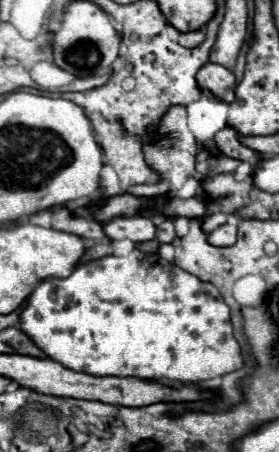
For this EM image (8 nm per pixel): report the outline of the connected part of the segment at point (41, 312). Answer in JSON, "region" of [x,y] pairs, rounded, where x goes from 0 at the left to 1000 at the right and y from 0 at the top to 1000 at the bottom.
{"region":[[[477,553],[462,566],[376,566],[355,575],[326,575],[305,580],[290,588],[276,588],[276,597],[247,611],[247,615],[183,615],[147,624],[125,646],[111,650],[111,659],[97,664],[90,686],[75,690],[75,730],[118,752],[118,761],[133,761],[183,796],[254,814],[254,819],[283,819],[283,823],[312,823],[333,832],[484,832],[484,836],[513,836],[513,841],[634,841],[634,845],[720,845],[720,841],[756,841],[756,836],[785,836],[806,832],[821,823],[842,823],[857,814],[871,814],[871,788],[864,788],[864,770],[835,743],[835,721],[828,721],[828,704],[821,704],[821,677],[806,673],[792,646],[749,628],[749,624],[720,624],[706,619],[706,611],[663,602],[656,593],[584,575],[570,562],[520,562],[505,553]]]}

